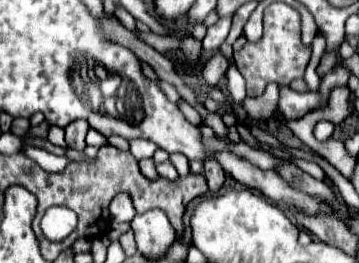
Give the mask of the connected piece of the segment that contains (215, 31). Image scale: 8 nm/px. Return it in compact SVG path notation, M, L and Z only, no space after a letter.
M223 17L219 19L215 25L211 25L207 29L207 35L203 39L203 51L205 53L215 53L219 51L219 47L223 45L227 33L229 33L229 27L231 27L231 19L229 17Z

